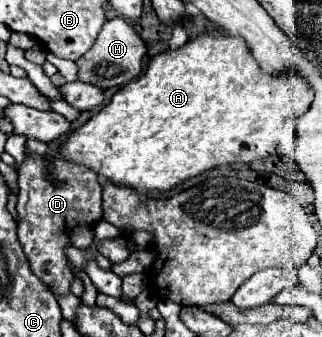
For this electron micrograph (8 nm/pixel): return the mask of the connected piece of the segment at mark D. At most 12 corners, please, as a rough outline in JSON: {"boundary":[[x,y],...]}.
{"boundary":[[24,151],[18,239],[54,295],[70,295],[64,247],[102,221],[92,169]]}

